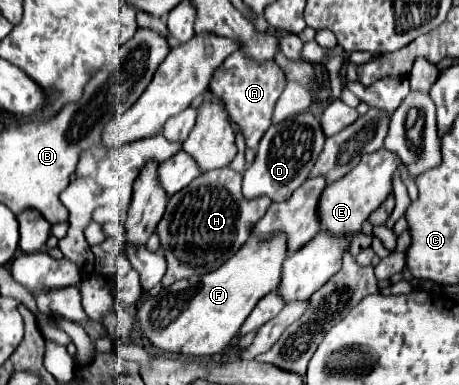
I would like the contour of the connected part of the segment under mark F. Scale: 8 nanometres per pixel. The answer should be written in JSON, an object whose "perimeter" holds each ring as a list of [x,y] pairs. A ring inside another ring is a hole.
{"perimeter":[[[282,235],[264,243],[250,237],[220,269],[176,281],[156,297],[146,297],[136,313],[142,335],[164,353],[182,353],[196,359],[222,353],[256,303],[278,287],[280,267],[286,255]]]}

